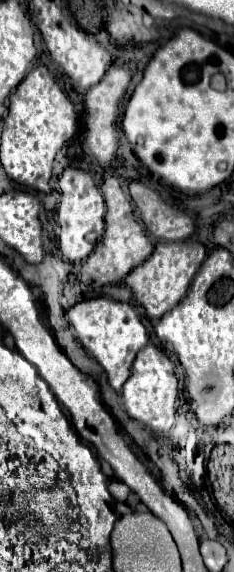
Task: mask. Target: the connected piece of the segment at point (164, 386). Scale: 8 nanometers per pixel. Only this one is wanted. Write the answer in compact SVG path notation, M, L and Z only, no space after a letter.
M147 345L145 349L139 351L139 355L133 363L133 373L127 379L127 383L123 385L123 405L129 413L129 417L141 421L155 433L165 433L175 423L177 397L179 397L179 381L175 375L173 361L155 345Z

